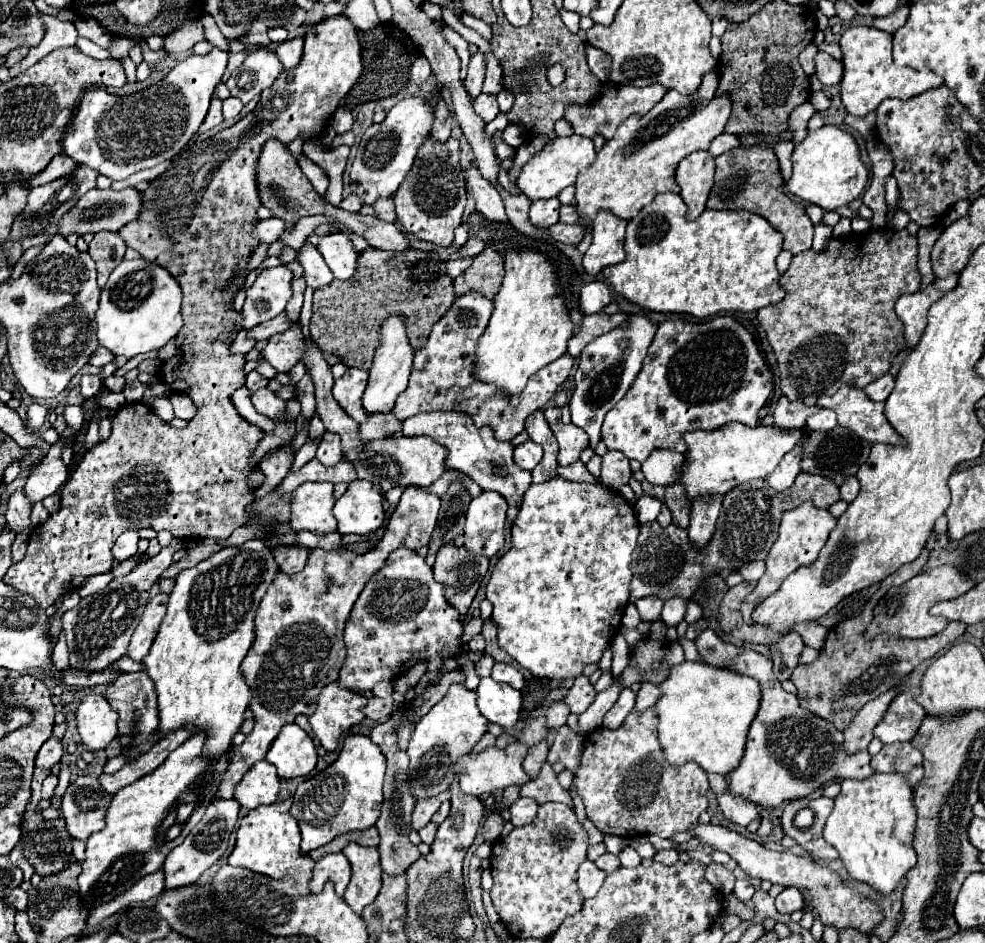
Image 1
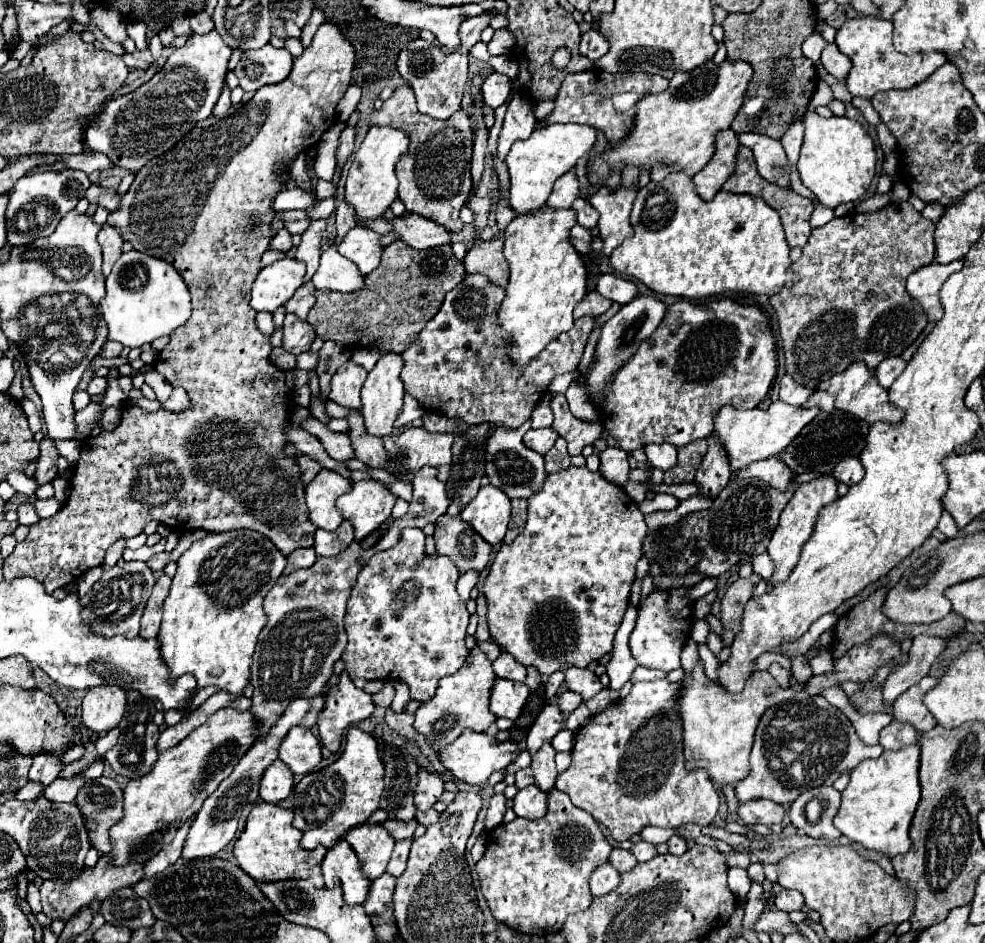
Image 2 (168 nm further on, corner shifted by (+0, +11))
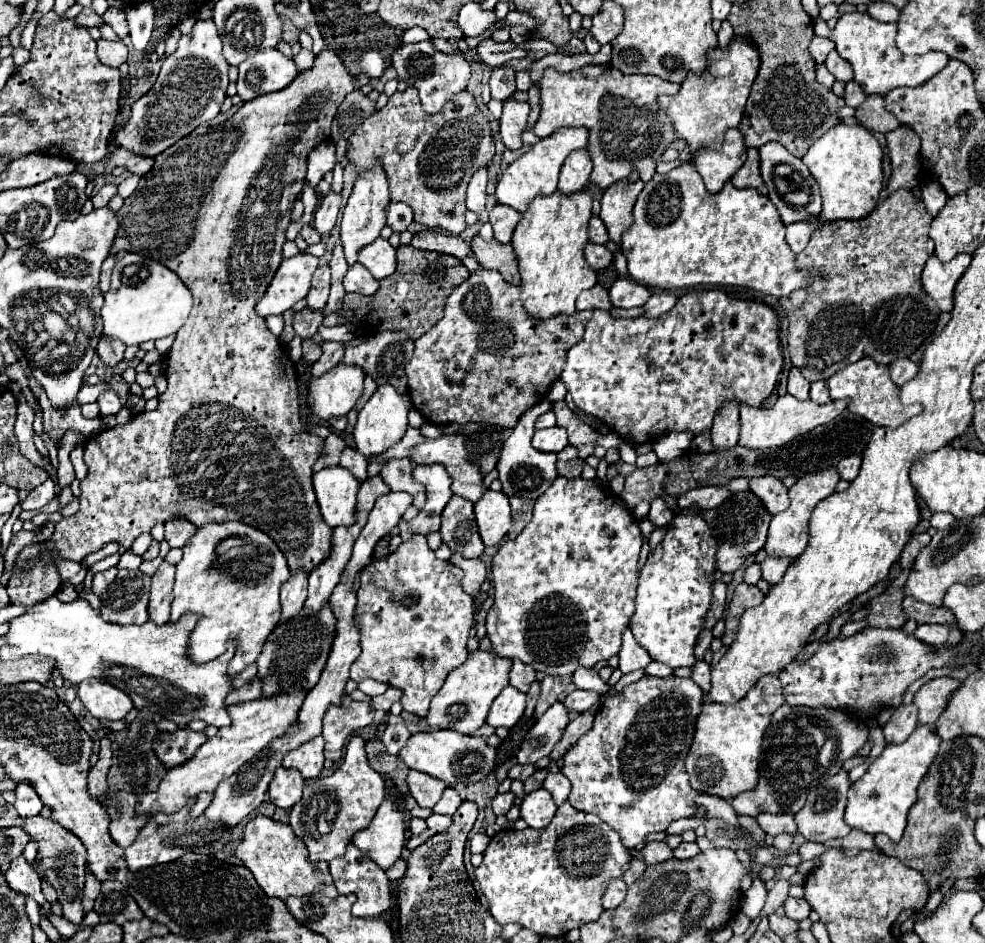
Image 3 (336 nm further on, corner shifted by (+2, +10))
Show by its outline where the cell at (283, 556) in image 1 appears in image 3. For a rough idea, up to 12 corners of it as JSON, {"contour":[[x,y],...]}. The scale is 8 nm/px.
{"contour":[[307,573],[281,587],[281,623],[293,619],[307,597]]}

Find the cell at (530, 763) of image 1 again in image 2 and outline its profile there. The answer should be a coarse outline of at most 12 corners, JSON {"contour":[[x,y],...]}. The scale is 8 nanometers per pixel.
{"contour":[[545,742],[531,756],[535,784],[549,792],[555,786],[555,748]]}

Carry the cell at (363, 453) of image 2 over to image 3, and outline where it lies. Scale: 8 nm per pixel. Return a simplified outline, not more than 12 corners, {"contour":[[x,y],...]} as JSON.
{"contour":[[389,459],[381,471],[391,491],[413,495],[423,509],[425,489],[411,477],[409,459]]}

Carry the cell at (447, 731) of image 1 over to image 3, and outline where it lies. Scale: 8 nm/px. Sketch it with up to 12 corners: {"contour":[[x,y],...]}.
{"contour":[[481,649],[447,675],[427,723],[471,735],[509,685],[511,659]]}

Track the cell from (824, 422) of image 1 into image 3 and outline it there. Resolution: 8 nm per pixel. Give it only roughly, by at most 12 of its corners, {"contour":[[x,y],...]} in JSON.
{"contour":[[825,381],[813,383],[809,395],[815,403],[831,401]]}

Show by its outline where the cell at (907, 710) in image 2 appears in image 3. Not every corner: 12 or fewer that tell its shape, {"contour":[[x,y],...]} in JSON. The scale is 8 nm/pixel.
{"contour":[[947,677],[917,691],[919,723],[935,725],[961,681]]}

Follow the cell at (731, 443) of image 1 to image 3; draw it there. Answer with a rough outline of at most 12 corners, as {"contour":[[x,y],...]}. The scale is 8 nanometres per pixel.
{"contour":[[785,393],[741,403],[739,445],[781,447],[833,421],[849,401],[817,405]]}

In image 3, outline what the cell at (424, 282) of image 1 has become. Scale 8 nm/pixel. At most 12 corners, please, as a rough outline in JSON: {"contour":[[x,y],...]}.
{"contour":[[397,249],[375,295],[345,295],[323,325],[419,339],[471,273],[451,255]]}

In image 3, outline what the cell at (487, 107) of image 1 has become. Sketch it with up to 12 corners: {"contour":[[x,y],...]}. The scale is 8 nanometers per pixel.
{"contour":[[493,69],[491,97],[509,99],[517,91],[515,69]]}

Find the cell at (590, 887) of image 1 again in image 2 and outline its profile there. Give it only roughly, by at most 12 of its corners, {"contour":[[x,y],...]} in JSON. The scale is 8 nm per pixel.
{"contour":[[601,864],[589,876],[593,896],[605,896],[619,884],[619,872]]}

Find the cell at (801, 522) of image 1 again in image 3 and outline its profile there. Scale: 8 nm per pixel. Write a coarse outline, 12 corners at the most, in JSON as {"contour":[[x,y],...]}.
{"contour":[[837,469],[797,479],[791,505],[771,519],[765,551],[799,557],[809,517],[829,497]]}

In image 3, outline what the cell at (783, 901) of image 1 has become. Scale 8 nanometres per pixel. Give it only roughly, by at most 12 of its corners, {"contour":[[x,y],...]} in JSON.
{"contour":[[789,897],[785,911],[789,919],[803,921],[811,913],[805,899]]}

